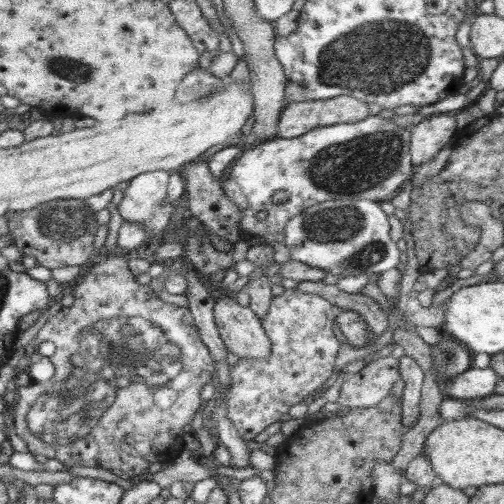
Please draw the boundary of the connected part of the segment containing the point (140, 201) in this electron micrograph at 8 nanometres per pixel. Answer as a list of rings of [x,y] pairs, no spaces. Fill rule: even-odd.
[[[155,170],[142,173],[129,180],[129,185],[124,190],[124,198],[118,206],[120,216],[130,224],[144,223],[146,227],[147,242],[156,244],[166,234],[174,216],[174,202],[165,202],[168,196],[168,178],[171,172]]]

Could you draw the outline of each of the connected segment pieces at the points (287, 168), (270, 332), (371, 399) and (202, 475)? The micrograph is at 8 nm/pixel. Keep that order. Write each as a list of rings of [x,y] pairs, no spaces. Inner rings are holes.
[[[370,115],[358,122],[322,126],[302,136],[272,138],[243,149],[221,185],[227,198],[242,210],[239,226],[243,232],[260,235],[267,245],[272,241],[285,245],[286,224],[305,208],[345,197],[390,200],[411,180],[412,166],[410,128]],[[276,191],[287,191],[290,200],[274,204],[272,195]],[[260,211],[268,213],[264,221],[256,218]]]
[[[294,288],[286,289],[282,295],[272,298],[268,311],[264,317],[260,317],[266,337],[270,342],[270,356],[262,359],[240,357],[235,366],[230,366],[230,383],[226,393],[217,393],[213,399],[224,396],[226,406],[226,417],[238,434],[245,440],[253,440],[270,424],[278,422],[282,414],[288,413],[291,406],[298,404],[324,385],[328,377],[336,372],[339,342],[333,333],[333,320],[340,312],[337,306],[331,305],[326,298],[317,295],[304,293]]]
[[[392,355],[370,361],[344,381],[336,402],[351,409],[376,406],[401,379],[398,362]]]
[[[182,448],[179,456],[174,460],[174,464],[170,467],[166,466],[156,474],[142,474],[135,477],[135,480],[143,479],[156,482],[161,488],[169,488],[174,482],[182,481],[185,485],[192,484],[204,480],[206,478],[214,478],[215,474],[211,468],[196,460],[190,450]]]

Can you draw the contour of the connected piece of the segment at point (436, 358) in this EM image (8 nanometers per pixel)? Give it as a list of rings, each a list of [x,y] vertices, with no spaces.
[[[442,332],[438,345],[432,344],[429,349],[432,352],[432,373],[436,374],[436,382],[442,390],[448,384],[448,380],[473,366],[470,350],[458,340],[442,335]]]

